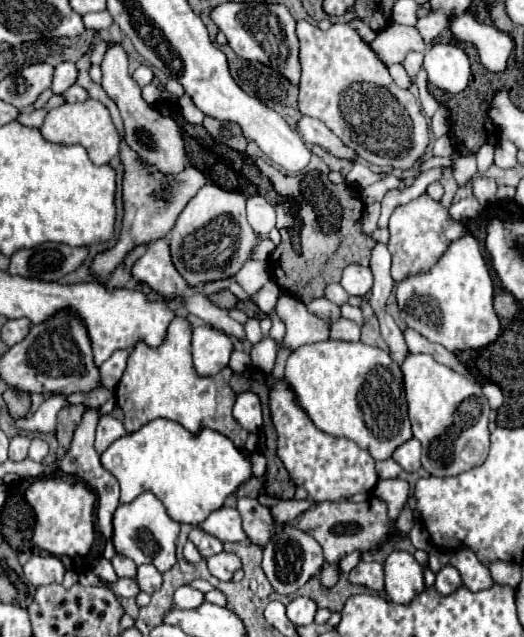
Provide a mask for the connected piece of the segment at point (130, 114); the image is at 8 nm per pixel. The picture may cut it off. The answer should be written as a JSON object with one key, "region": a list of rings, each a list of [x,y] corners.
{"region":[[[108,43],[106,47],[106,55],[102,61],[102,87],[108,97],[114,99],[114,103],[118,105],[126,129],[126,143],[134,151],[138,151],[140,159],[156,165],[162,173],[176,175],[178,171],[182,171],[182,167],[186,167],[186,153],[180,127],[176,127],[176,121],[172,117],[160,115],[142,99],[140,85],[128,73],[128,55],[120,43]]]}

